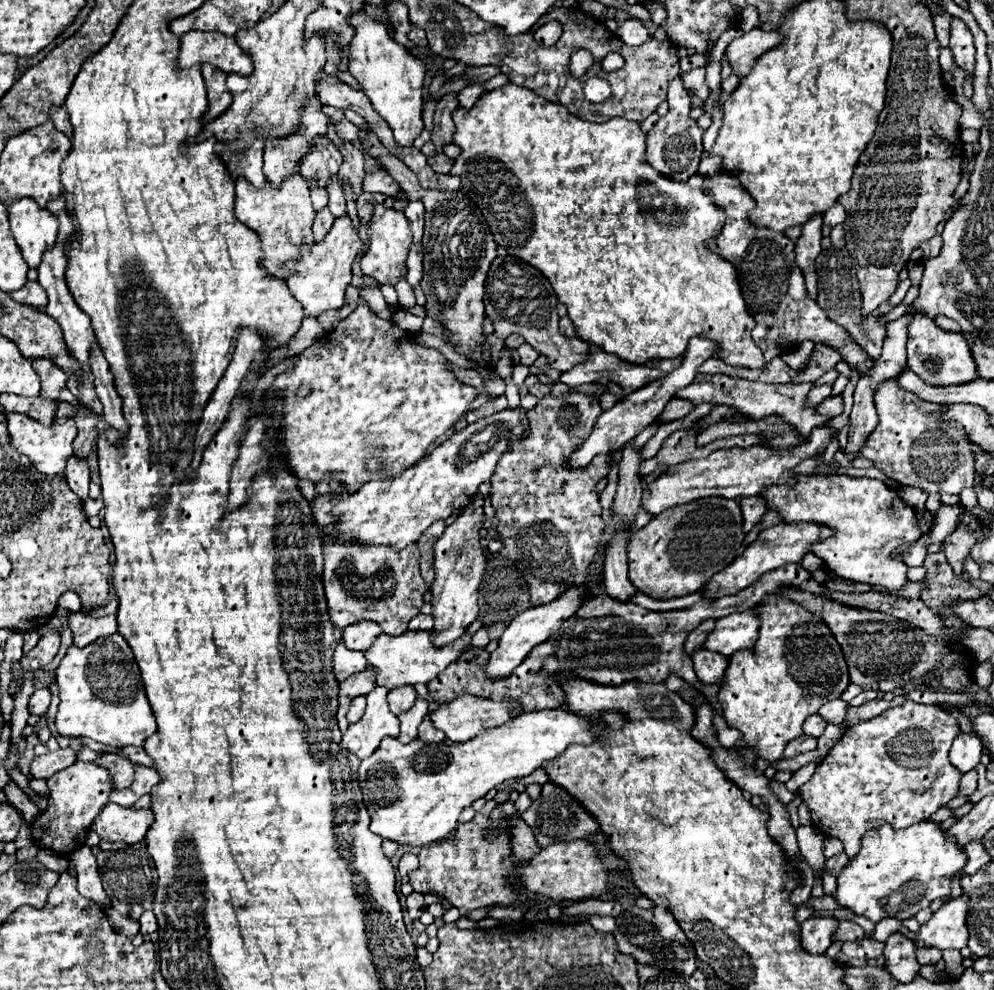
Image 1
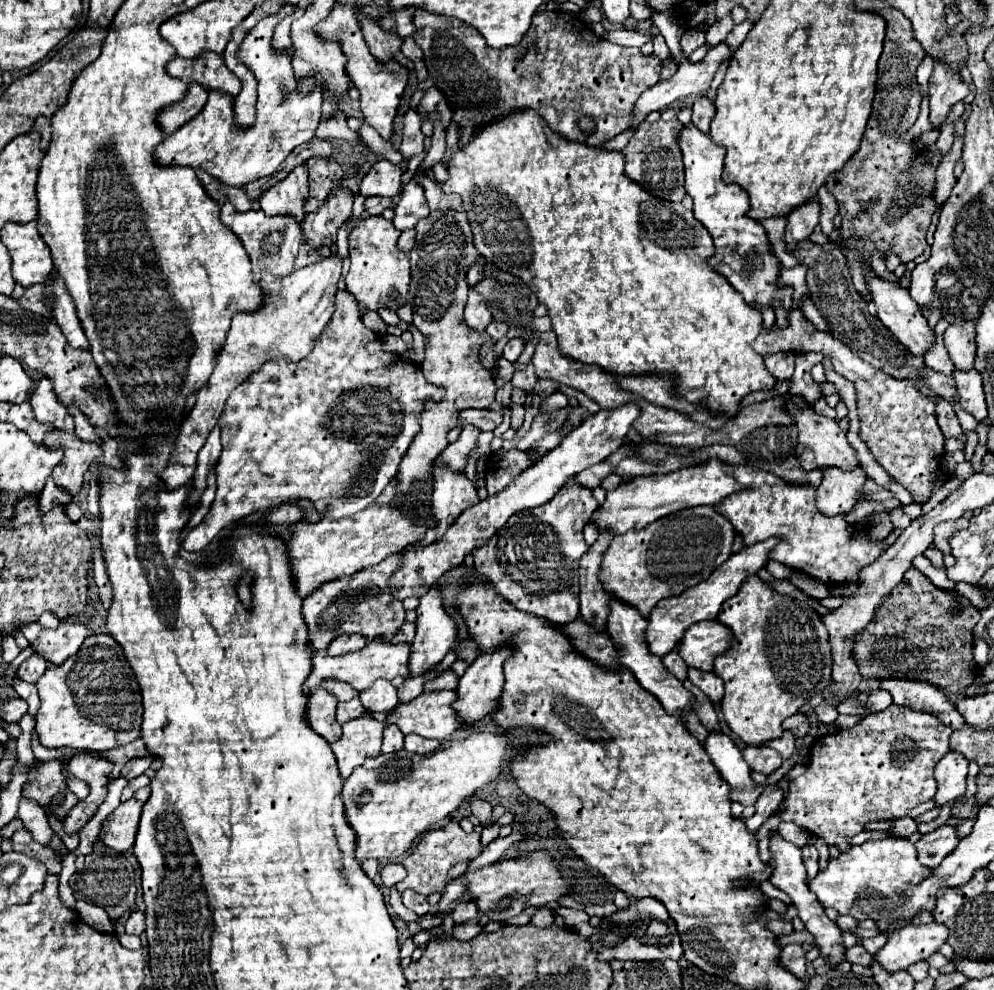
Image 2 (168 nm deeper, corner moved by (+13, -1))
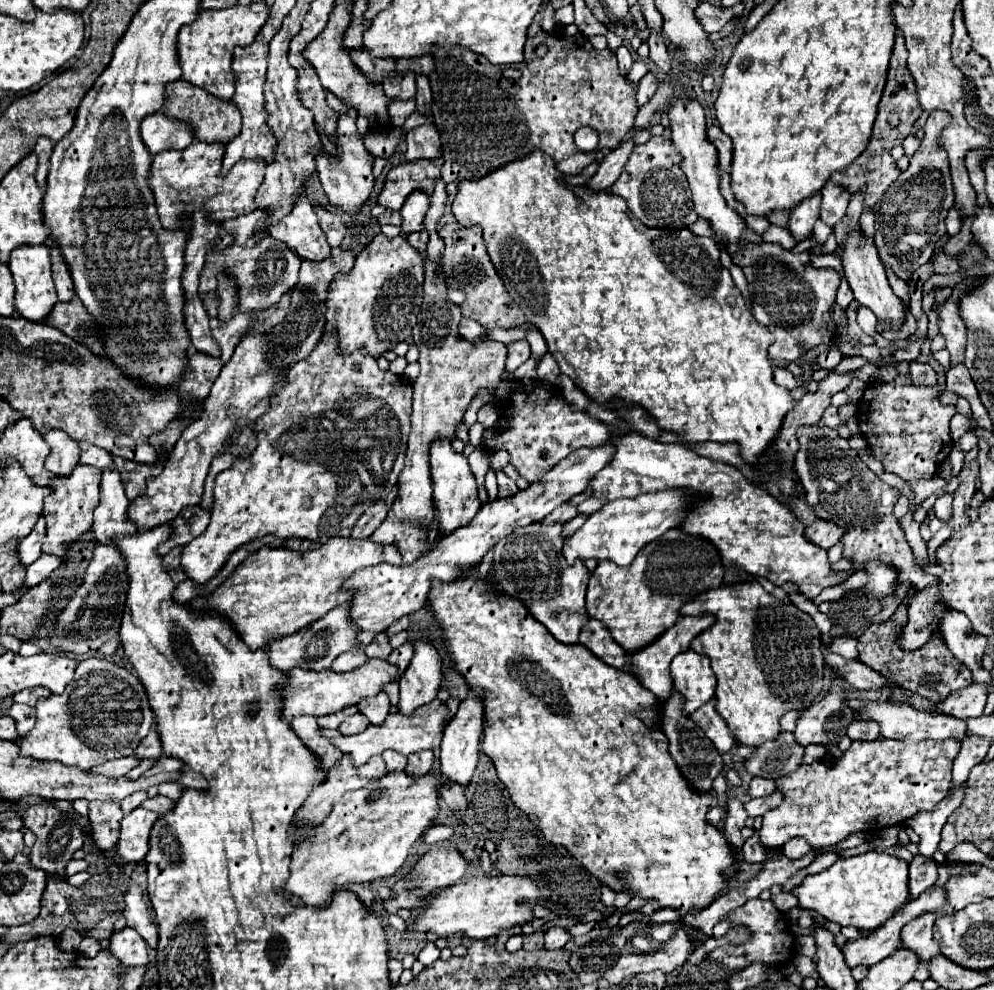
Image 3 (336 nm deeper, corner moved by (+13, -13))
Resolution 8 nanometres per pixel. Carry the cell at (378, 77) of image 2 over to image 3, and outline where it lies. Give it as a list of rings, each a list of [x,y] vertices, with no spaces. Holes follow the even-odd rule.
[[[352,3],[336,5],[330,13],[330,19],[328,19],[328,25],[324,27],[324,31],[312,43],[306,45],[304,57],[316,69],[316,73],[320,77],[320,83],[326,91],[334,93],[346,105],[356,105],[358,113],[368,117],[370,129],[382,129],[390,123],[390,115],[388,115],[390,99],[384,95],[382,85],[372,83],[372,81],[366,79],[366,75],[352,63],[348,51],[344,49],[344,33],[348,29],[350,21],[352,21]]]

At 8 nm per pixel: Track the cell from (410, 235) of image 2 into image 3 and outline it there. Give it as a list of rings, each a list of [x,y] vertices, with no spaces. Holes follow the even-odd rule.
[[[426,229],[416,231],[416,233],[410,233],[410,235],[408,235],[408,241],[410,241],[410,245],[412,245],[420,255],[426,255],[426,245],[428,245],[428,233],[426,233]]]

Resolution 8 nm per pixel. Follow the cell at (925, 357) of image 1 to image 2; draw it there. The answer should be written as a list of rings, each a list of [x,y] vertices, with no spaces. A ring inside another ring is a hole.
[[[866,269],[866,285],[872,295],[872,303],[878,309],[878,319],[894,333],[894,337],[908,347],[912,355],[924,355],[934,343],[934,331],[928,327],[918,303],[910,297],[908,289],[902,289],[896,281],[886,281],[874,273],[874,269]]]

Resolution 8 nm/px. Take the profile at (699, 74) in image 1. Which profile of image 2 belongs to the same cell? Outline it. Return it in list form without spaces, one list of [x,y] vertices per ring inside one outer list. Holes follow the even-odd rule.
[[[702,97],[702,99],[698,99],[698,101],[694,103],[694,107],[692,107],[692,123],[698,125],[700,131],[708,133],[708,131],[710,131],[708,127],[710,127],[710,123],[712,123],[714,113],[716,113],[714,103],[712,103],[710,99]]]

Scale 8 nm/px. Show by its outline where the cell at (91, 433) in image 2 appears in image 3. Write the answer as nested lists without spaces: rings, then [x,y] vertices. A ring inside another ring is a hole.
[[[80,443],[80,461],[82,463],[88,463],[88,465],[94,465],[98,469],[114,469],[114,461],[112,461],[112,455],[106,453],[104,449],[100,447],[94,447],[90,443]]]

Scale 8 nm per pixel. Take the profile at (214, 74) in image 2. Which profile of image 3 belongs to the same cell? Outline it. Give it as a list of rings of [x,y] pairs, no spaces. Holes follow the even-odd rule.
[[[178,79],[174,83],[166,85],[166,95],[168,95],[168,105],[164,111],[168,111],[172,117],[190,117],[194,121],[194,137],[202,141],[218,141],[218,143],[228,143],[240,133],[240,111],[236,109],[234,101],[218,99],[210,93],[204,93],[202,87],[190,85],[184,79]]]

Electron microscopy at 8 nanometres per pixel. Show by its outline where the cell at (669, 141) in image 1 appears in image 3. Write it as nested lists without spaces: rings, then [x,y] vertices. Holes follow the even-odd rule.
[[[668,129],[662,135],[652,137],[644,145],[634,147],[630,161],[624,165],[622,175],[610,189],[612,193],[618,193],[620,197],[626,199],[630,211],[644,225],[682,229],[698,219],[698,215],[692,209],[686,175],[680,169],[680,157],[678,157],[678,151],[672,147]]]

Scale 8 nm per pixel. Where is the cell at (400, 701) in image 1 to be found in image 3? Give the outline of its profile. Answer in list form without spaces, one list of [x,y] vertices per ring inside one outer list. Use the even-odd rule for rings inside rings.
[[[380,691],[374,697],[366,697],[358,703],[358,709],[370,719],[372,725],[382,725],[382,721],[386,719],[388,711],[390,711],[390,701],[388,695],[384,691]]]

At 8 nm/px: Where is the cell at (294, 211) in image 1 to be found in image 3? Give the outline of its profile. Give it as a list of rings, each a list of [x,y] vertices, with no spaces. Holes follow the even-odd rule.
[[[264,237],[258,245],[254,247],[242,247],[242,245],[230,245],[222,251],[210,249],[208,257],[206,257],[206,265],[202,269],[202,279],[200,279],[200,293],[204,299],[204,307],[208,311],[210,317],[216,315],[218,303],[216,303],[216,275],[218,269],[224,269],[228,273],[232,273],[238,281],[240,287],[240,305],[238,311],[246,311],[246,309],[266,309],[274,303],[280,301],[280,297],[292,289],[298,281],[298,269],[300,269],[300,259],[298,253],[294,253],[290,247],[286,247],[282,241],[272,239],[272,237]]]

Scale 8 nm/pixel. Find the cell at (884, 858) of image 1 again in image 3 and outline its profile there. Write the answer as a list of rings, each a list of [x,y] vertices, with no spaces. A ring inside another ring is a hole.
[[[864,853],[848,859],[838,859],[822,873],[808,875],[798,887],[792,889],[800,907],[814,909],[822,917],[856,929],[876,929],[890,917],[904,909],[910,901],[908,893],[908,863],[888,853]]]

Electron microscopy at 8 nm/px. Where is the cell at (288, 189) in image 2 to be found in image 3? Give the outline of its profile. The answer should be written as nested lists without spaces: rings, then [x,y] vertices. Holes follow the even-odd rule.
[[[300,195],[288,215],[268,227],[268,235],[284,241],[304,259],[326,259],[330,245],[318,225],[318,217],[306,195]]]

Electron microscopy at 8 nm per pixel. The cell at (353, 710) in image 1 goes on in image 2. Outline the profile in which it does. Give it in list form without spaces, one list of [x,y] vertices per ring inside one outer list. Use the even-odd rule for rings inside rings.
[[[354,697],[354,699],[346,701],[346,703],[338,703],[336,719],[338,719],[338,723],[342,725],[342,723],[348,723],[348,721],[352,721],[352,719],[362,717],[364,713],[366,713],[364,705],[360,703],[360,699],[358,699],[358,697]]]

